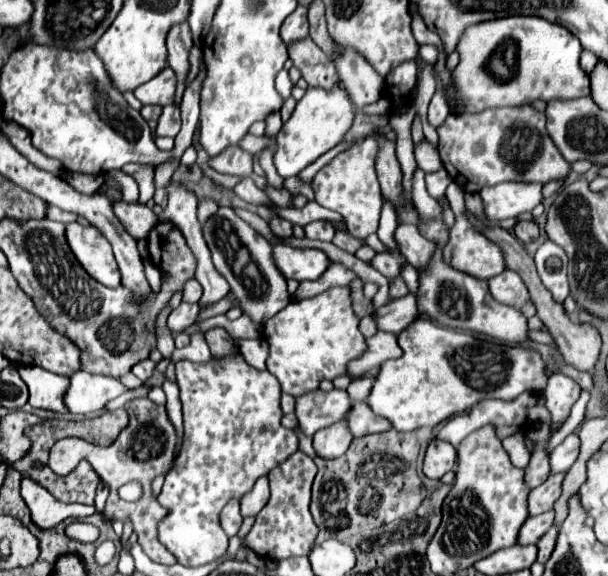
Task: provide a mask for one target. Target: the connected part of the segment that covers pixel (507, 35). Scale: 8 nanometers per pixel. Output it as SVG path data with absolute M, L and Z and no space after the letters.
M504 17L494 21L484 21L466 27L460 43L456 47L460 53L460 63L452 71L452 83L448 89L448 105L452 113L478 113L490 107L504 105L526 105L536 99L578 99L590 95L590 77L580 67L580 41L566 27L548 23L540 17Z

